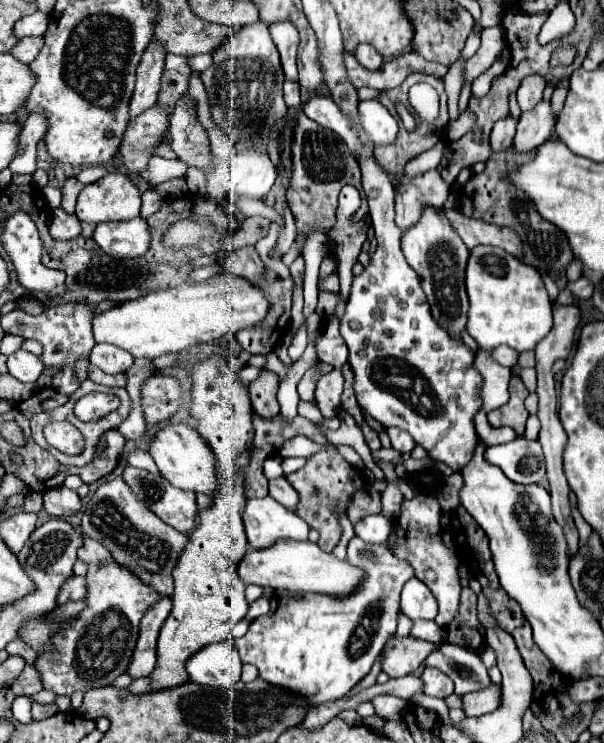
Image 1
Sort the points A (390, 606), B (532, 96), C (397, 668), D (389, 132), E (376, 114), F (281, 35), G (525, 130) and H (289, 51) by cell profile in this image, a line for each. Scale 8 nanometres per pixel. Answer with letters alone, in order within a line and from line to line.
A
B
C
D E
F H
G

